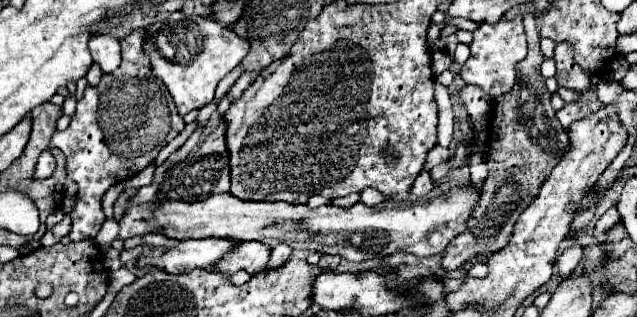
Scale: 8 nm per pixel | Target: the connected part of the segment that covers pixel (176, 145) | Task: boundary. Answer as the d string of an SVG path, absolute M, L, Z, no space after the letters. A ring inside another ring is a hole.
M194 121L194 123L188 123L186 129L184 129L184 131L174 139L174 141L170 141L170 143L168 143L160 153L158 153L158 157L156 157L156 165L162 165L162 163L164 163L164 161L166 161L166 159L176 151L176 149L180 149L180 147L184 145L184 141L192 135L194 129L196 129L196 121Z

